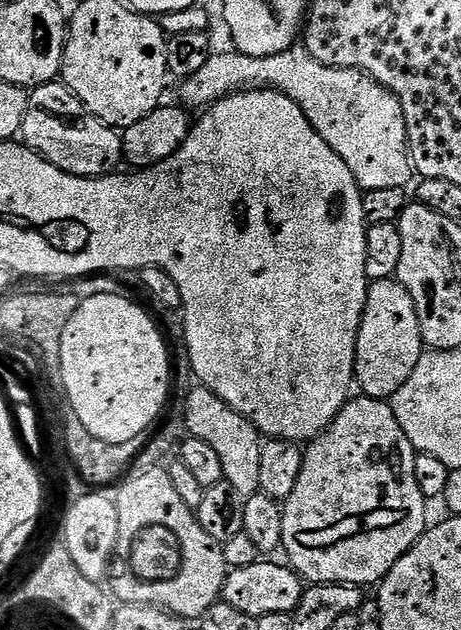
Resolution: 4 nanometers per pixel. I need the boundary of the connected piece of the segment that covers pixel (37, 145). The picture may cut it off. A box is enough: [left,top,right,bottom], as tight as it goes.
[21,80,123,178]

